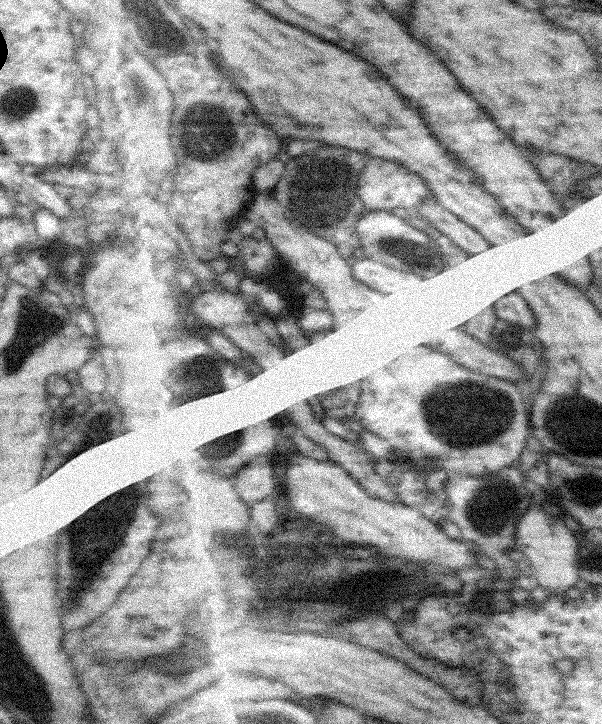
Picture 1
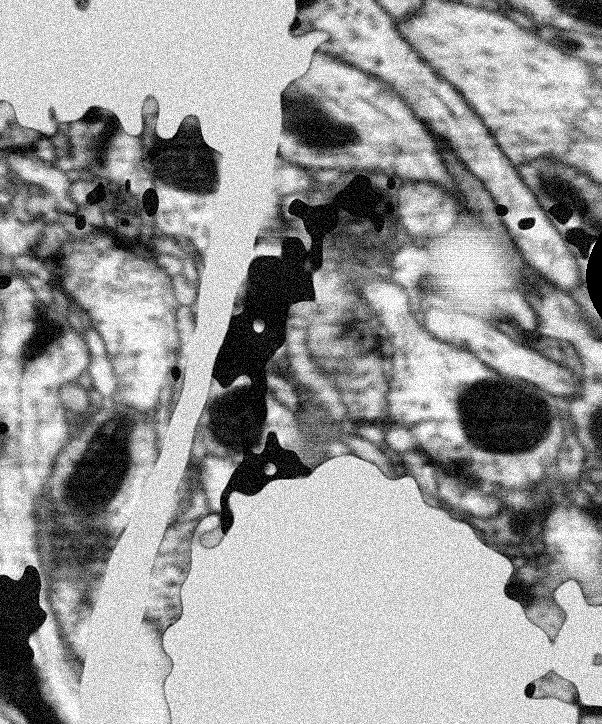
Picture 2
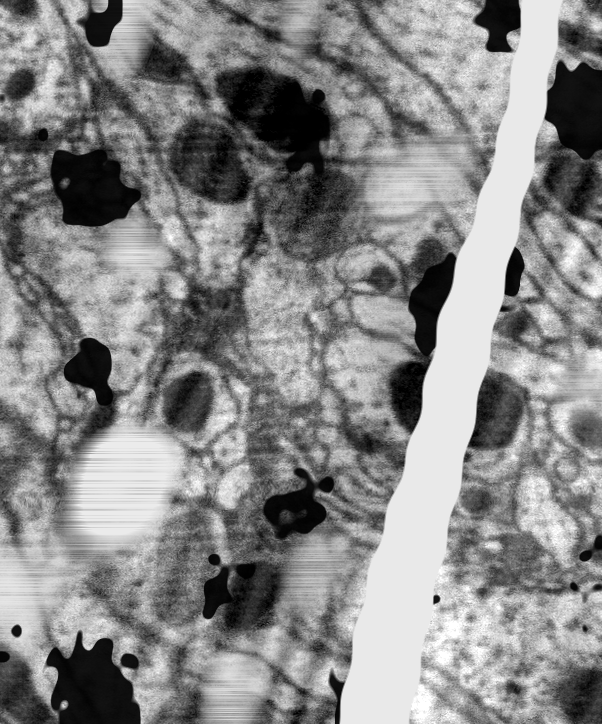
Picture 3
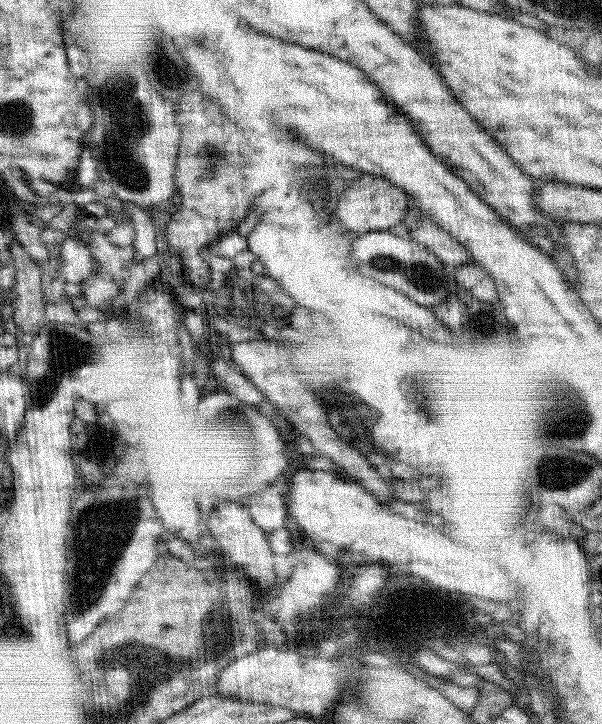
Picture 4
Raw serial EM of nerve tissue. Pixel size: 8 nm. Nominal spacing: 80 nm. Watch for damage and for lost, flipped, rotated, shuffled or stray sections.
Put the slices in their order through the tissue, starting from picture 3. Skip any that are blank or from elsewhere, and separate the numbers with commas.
3, 2, 1, 4

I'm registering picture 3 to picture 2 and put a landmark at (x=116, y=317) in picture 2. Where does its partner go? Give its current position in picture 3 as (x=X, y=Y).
(x=98, y=312)

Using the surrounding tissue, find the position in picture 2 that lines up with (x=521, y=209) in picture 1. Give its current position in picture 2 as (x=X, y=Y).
(x=528, y=238)

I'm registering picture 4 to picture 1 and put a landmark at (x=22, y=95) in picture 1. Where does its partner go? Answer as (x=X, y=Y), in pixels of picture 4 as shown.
(x=19, y=99)

